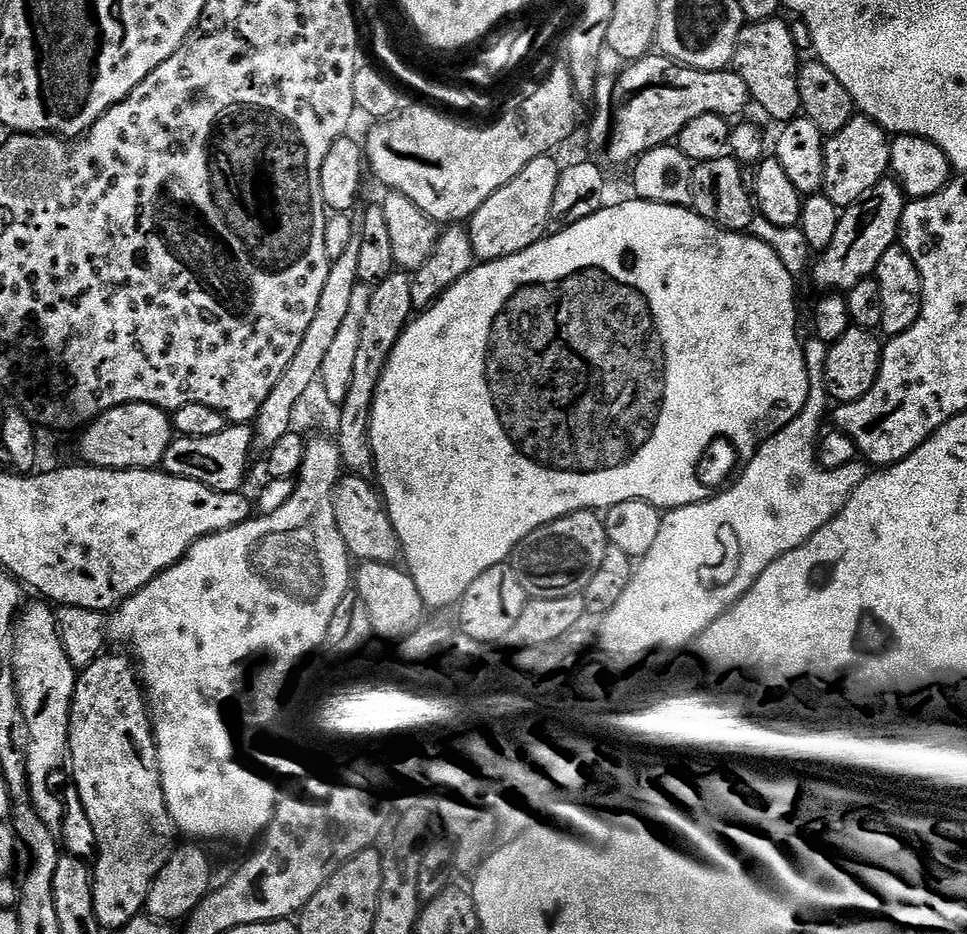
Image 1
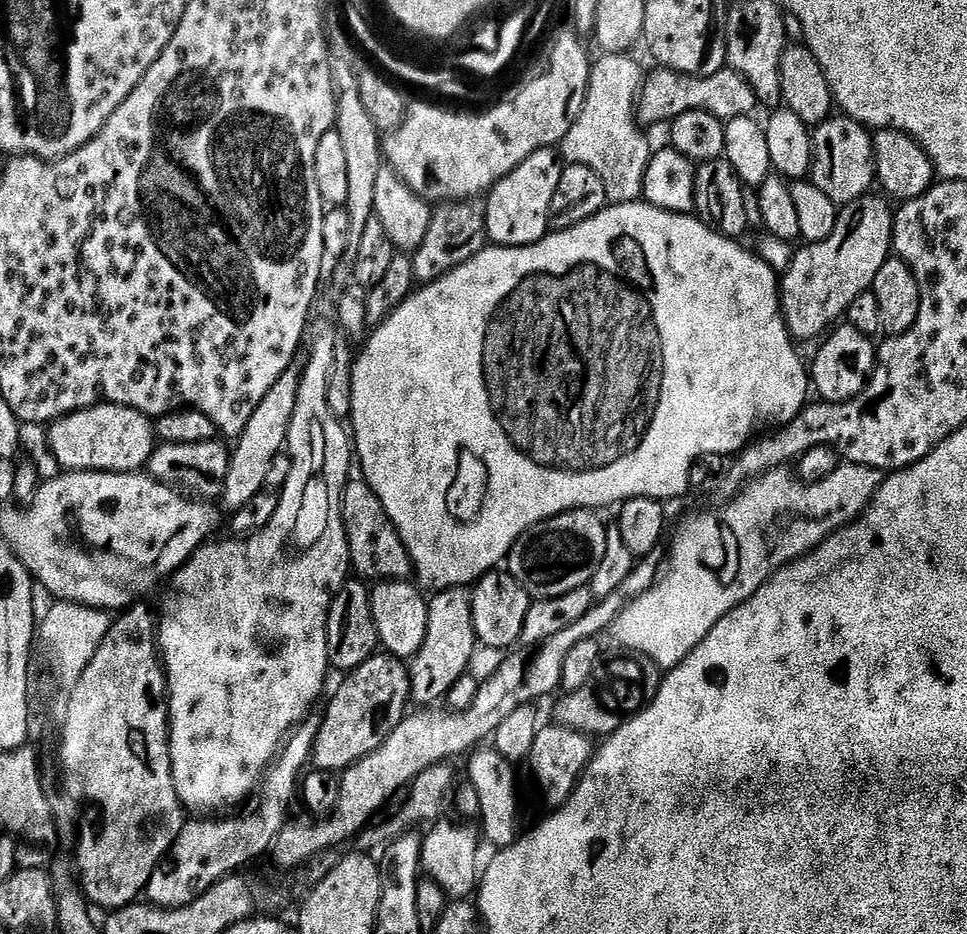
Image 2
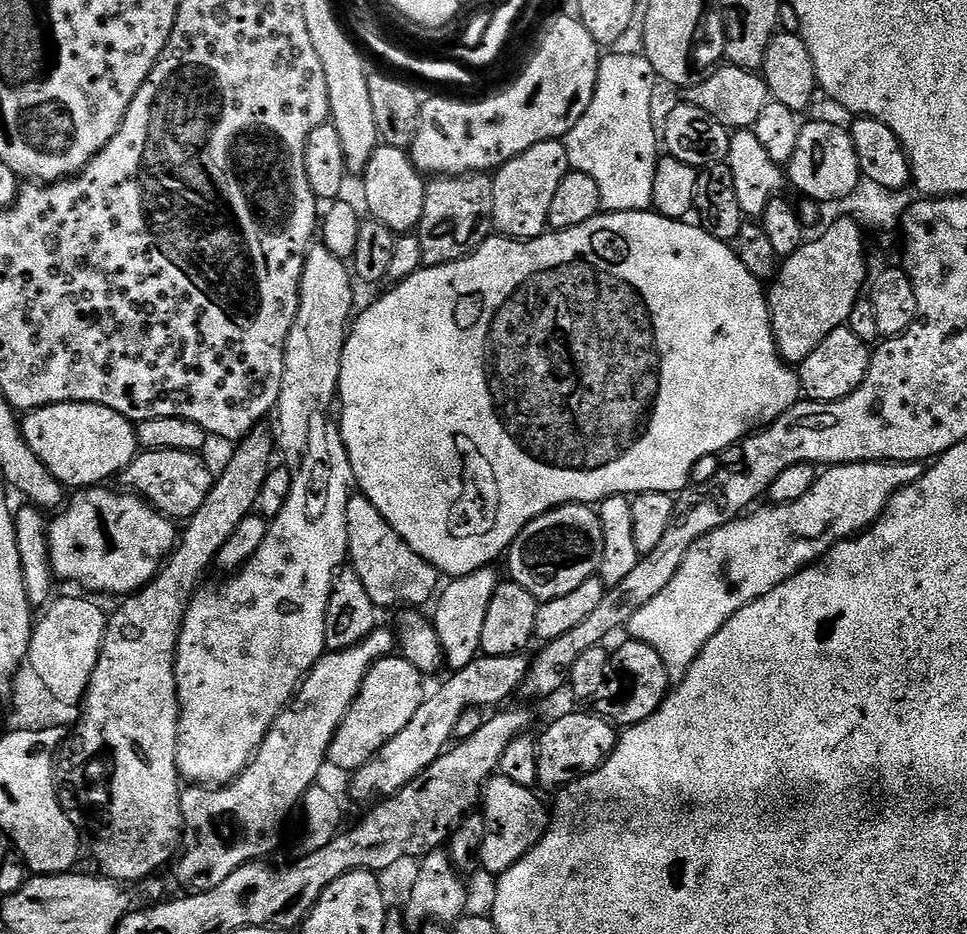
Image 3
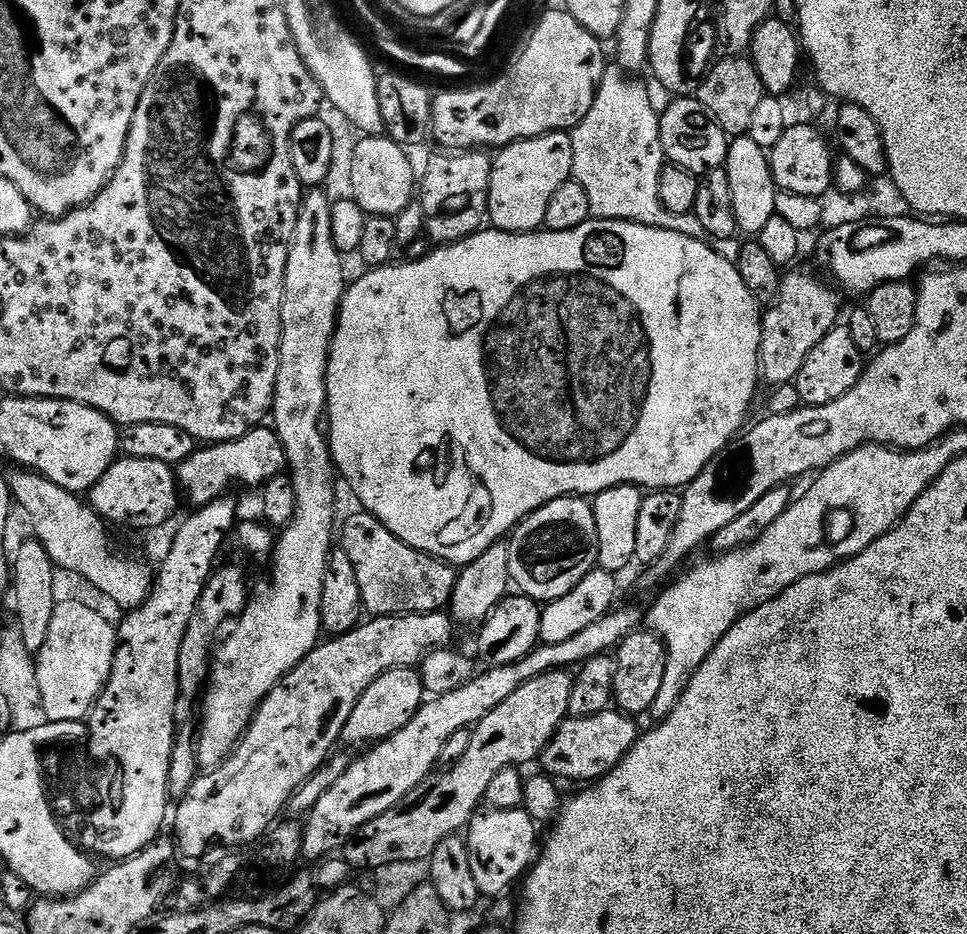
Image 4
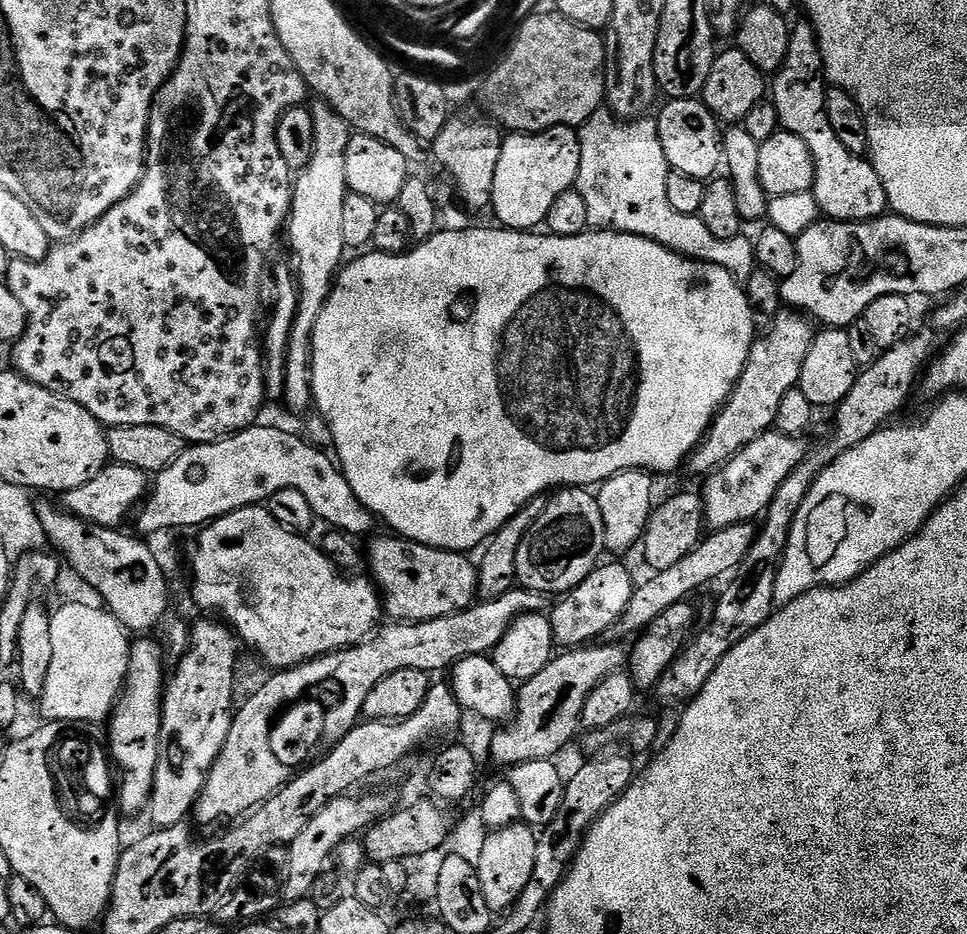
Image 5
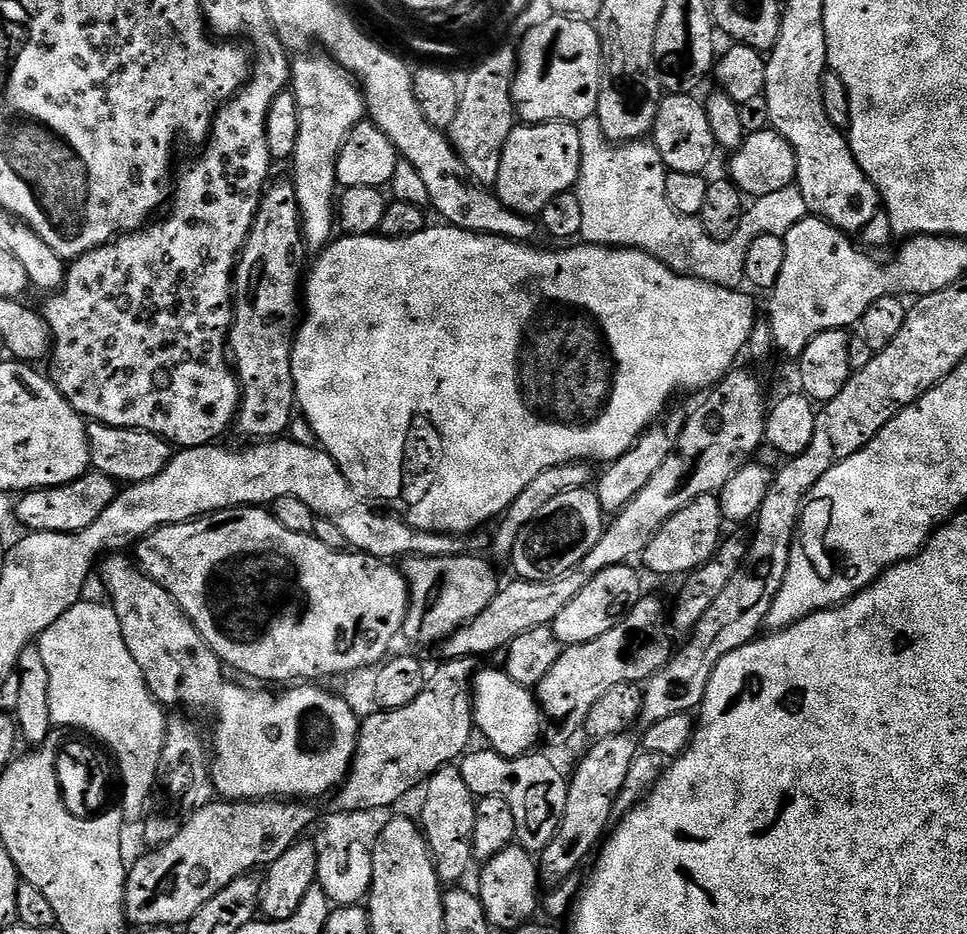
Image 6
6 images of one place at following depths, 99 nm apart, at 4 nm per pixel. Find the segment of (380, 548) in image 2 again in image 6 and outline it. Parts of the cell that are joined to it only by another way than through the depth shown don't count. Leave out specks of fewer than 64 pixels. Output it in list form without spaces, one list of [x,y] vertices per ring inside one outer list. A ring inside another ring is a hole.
[[[461,554],[458,556],[447,556],[446,558],[430,558],[429,556],[409,556],[403,561],[402,571],[404,577],[408,579],[408,617],[404,623],[404,630],[402,633],[403,639],[413,640],[416,644],[432,644],[432,646],[439,645],[440,641],[447,640],[450,634],[454,634],[462,626],[466,626],[474,618],[478,618],[486,610],[496,598],[496,593],[500,591],[501,581],[496,581],[496,572],[483,560],[480,556],[468,556],[469,554]]]

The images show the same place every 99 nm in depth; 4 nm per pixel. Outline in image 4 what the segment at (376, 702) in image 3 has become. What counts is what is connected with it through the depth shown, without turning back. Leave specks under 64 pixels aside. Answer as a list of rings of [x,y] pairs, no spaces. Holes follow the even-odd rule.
[[[395,668],[382,674],[374,682],[370,682],[366,694],[358,698],[354,714],[350,714],[344,727],[343,743],[371,746],[398,734],[398,730],[402,730],[402,726],[406,726],[406,722],[414,718],[425,699],[424,683],[416,668]]]

